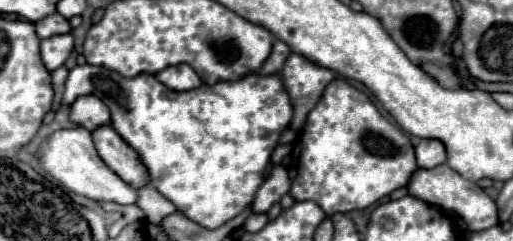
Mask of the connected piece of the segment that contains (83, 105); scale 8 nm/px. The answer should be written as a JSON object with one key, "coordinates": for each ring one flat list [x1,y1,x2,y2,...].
{"coordinates":[[94,95,78,97,70,107,70,121,82,127,88,127,88,131,96,131,98,127,112,125,110,109,104,105,102,99]]}

